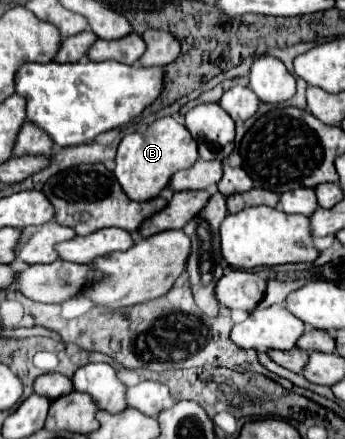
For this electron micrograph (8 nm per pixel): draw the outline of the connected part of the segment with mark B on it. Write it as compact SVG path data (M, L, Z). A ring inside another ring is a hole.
M165 116L149 124L143 132L131 132L123 136L117 148L117 166L113 174L127 196L131 196L133 200L147 200L151 196L157 196L169 184L171 174L189 168L191 164L195 164L197 158L197 144L187 128L179 124L173 116Z

